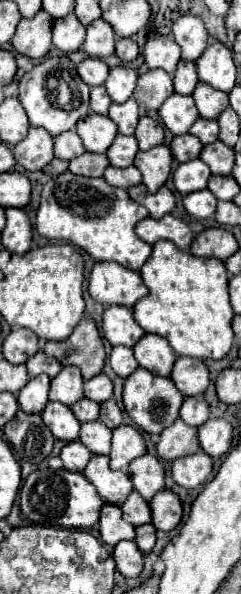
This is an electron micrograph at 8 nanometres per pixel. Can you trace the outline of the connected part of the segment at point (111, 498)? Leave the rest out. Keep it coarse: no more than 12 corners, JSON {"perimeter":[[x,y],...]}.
{"perimeter":[[91,456],[83,474],[107,504],[121,506],[133,490],[107,456]]}

